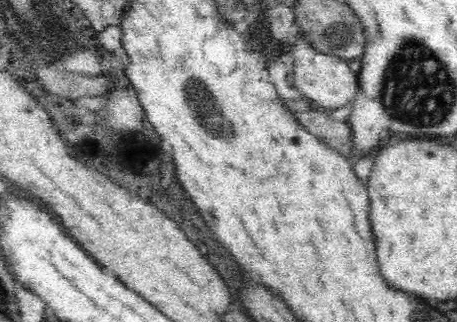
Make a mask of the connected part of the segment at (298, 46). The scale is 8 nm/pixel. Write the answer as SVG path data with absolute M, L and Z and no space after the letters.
M302 32L296 34L296 42L291 47L291 58L294 71L292 82L301 92L301 97L306 98L313 108L332 111L354 102L359 92L358 77L344 59L314 50L314 47L302 38Z

